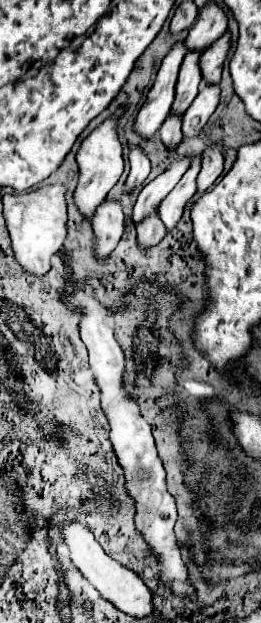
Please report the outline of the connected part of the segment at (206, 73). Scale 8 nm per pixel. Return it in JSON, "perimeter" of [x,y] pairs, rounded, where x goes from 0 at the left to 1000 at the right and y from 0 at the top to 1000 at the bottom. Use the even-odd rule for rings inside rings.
{"perimeter":[[[862,53],[847,63],[831,63],[778,88],[762,98],[762,111],[770,111],[770,124],[785,136],[831,136],[847,127],[847,111],[854,111],[854,98],[870,91],[877,82],[877,53]]]}

